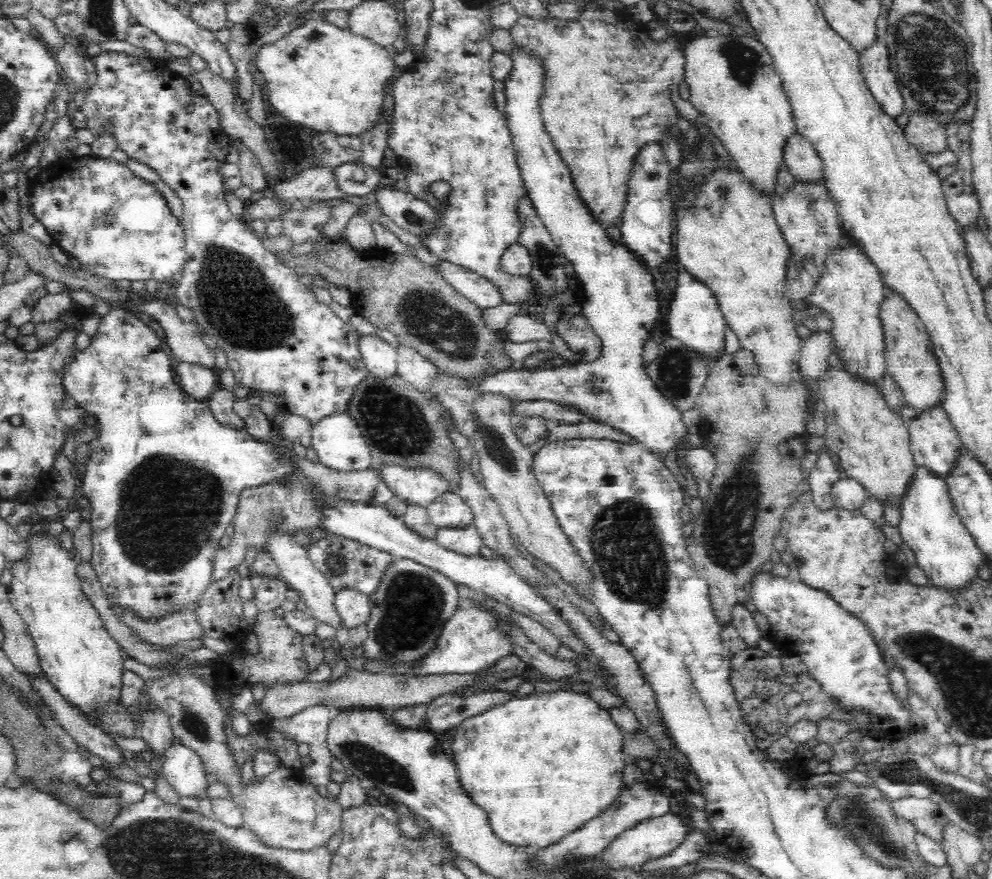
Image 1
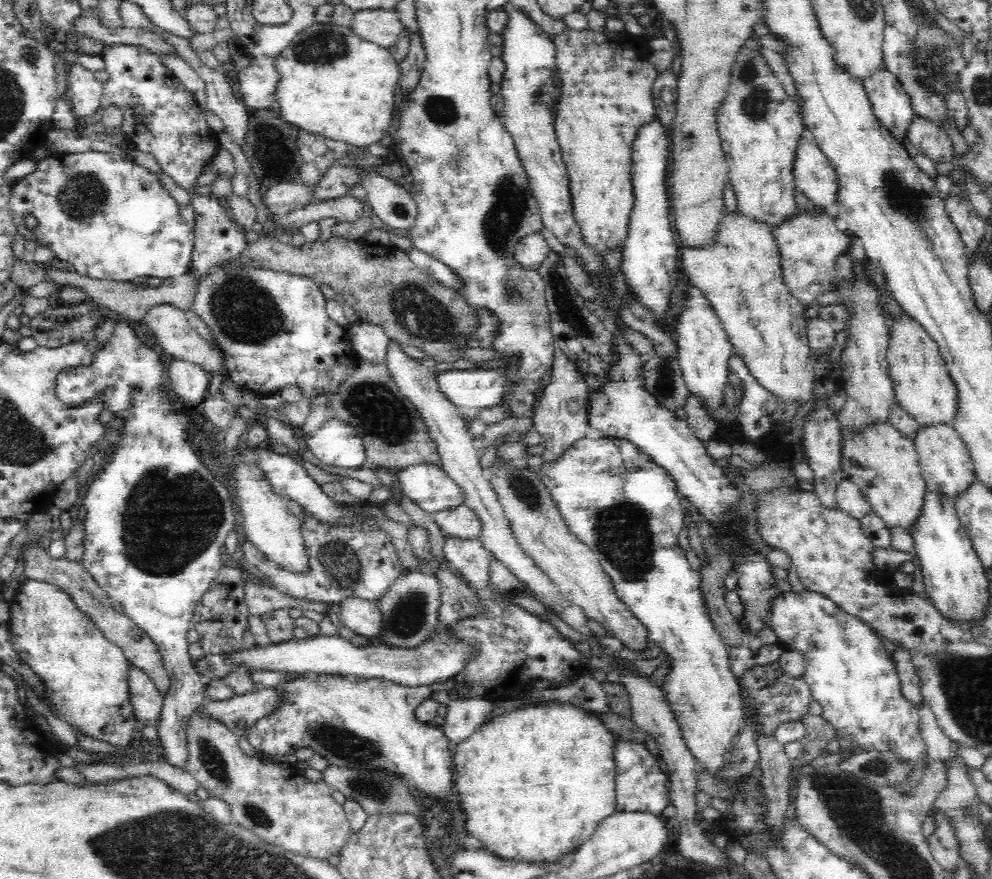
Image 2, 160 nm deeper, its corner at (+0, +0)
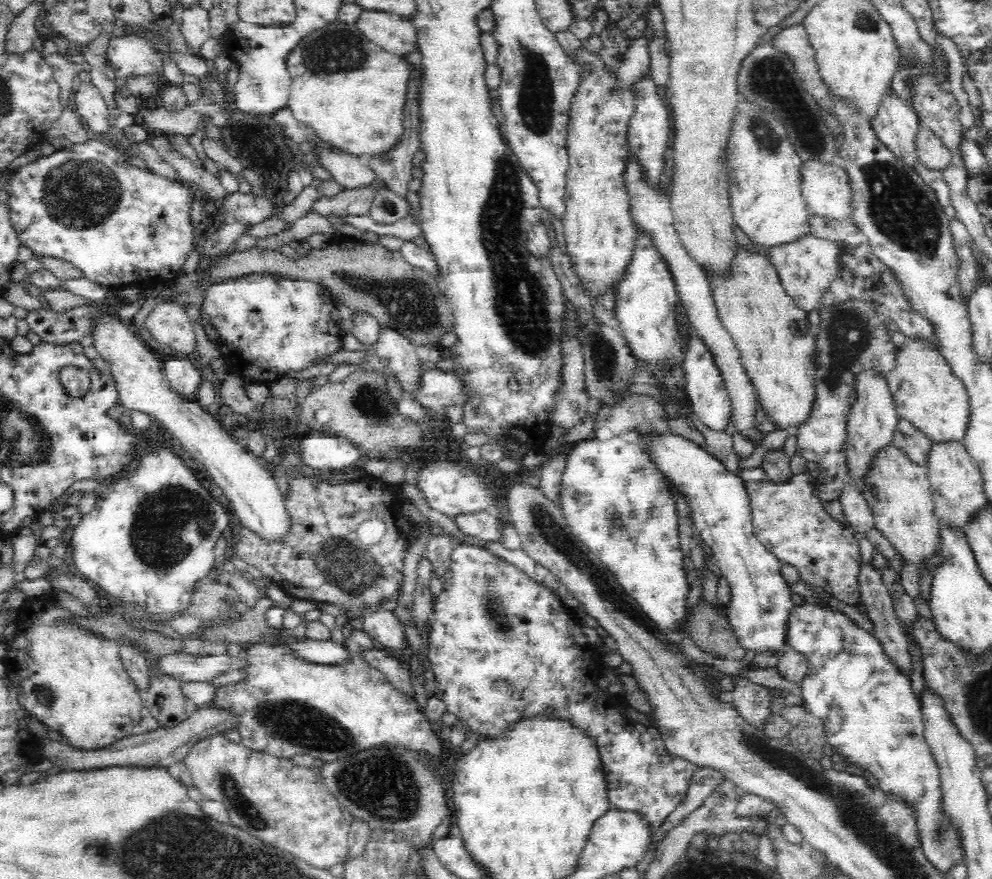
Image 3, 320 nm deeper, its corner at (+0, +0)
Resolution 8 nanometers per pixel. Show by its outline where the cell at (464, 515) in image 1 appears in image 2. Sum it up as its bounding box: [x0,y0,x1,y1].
[432,503,480,539]

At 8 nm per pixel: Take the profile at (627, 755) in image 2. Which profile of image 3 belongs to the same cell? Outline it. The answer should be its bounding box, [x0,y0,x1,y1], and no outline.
[427,544,698,828]

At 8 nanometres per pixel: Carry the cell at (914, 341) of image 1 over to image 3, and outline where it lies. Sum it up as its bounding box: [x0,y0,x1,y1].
[887,337,970,441]

